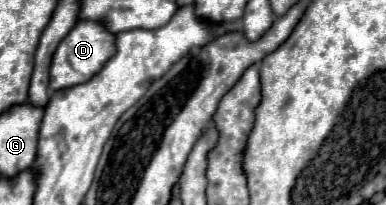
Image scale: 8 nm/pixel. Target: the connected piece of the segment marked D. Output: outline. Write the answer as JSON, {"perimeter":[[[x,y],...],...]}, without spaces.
{"perimeter":[[[78,22],[60,42],[50,64],[50,88],[62,90],[90,80],[114,54],[114,34],[106,32],[100,22]]]}

